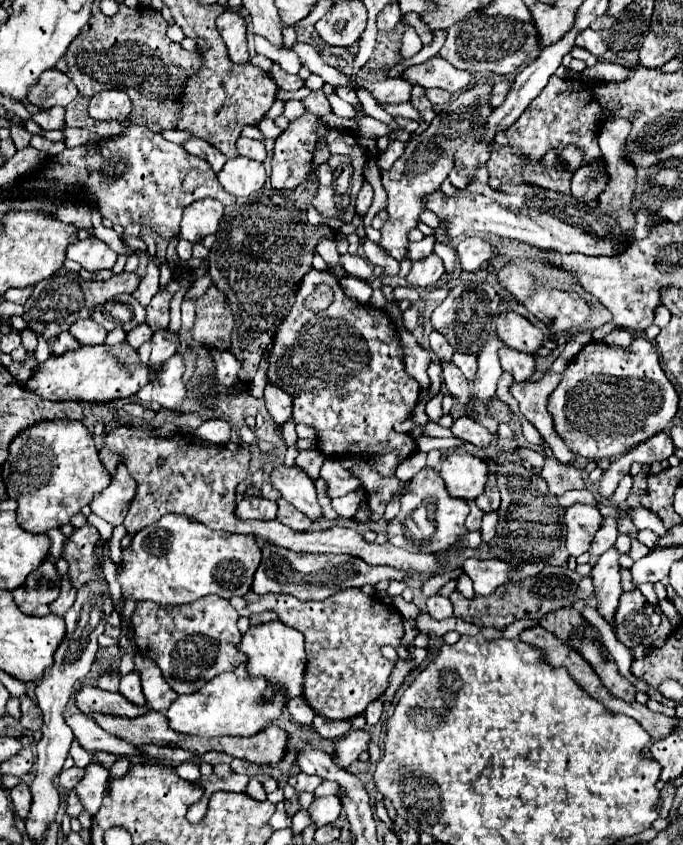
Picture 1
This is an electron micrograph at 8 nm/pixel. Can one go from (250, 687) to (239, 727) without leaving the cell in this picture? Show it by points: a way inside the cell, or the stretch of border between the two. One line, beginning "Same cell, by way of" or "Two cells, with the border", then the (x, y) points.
Same cell, by way of (244, 707)

